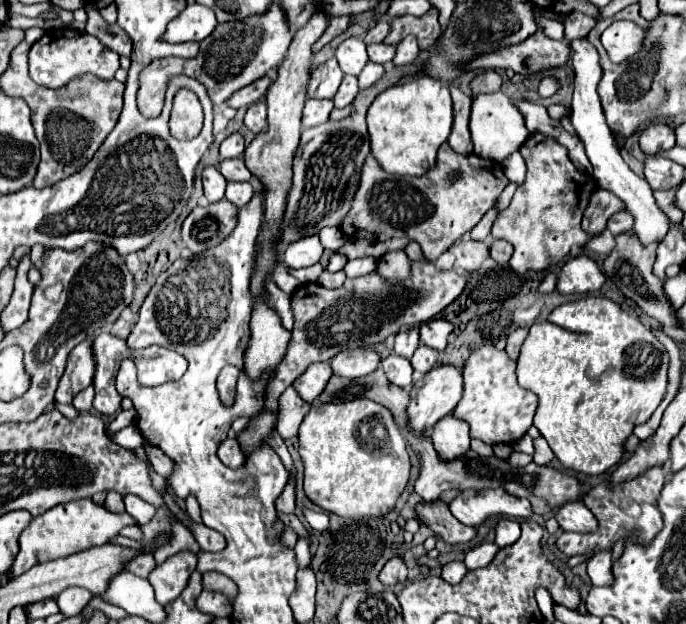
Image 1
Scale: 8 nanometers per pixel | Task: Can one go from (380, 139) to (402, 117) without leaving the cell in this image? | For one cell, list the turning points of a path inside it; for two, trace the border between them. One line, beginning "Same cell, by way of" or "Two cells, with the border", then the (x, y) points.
Same cell, by way of (385, 135)

